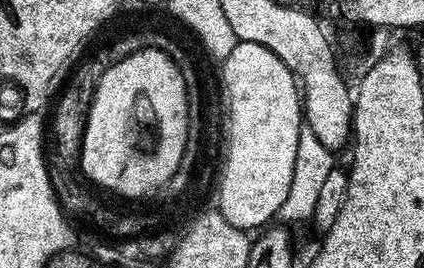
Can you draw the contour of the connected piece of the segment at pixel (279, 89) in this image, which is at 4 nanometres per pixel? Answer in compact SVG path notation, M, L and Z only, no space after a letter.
M238 41L220 68L219 78L223 83L223 98L227 103L227 141L223 146L225 163L221 166L221 187L217 190L216 205L227 224L235 224L235 228L246 232L257 232L278 217L283 200L290 191L296 148L299 147L303 129L302 91L284 60L273 48L260 46L259 43Z

